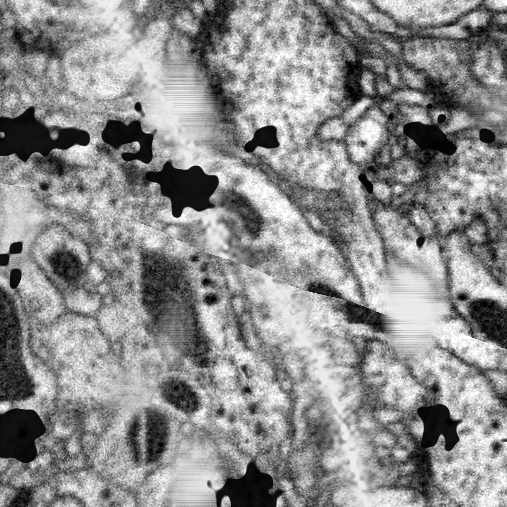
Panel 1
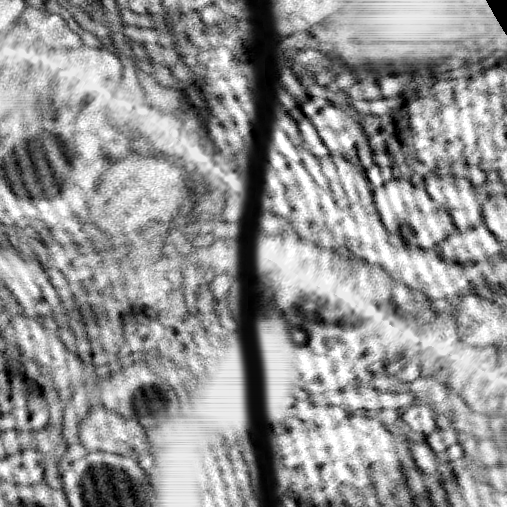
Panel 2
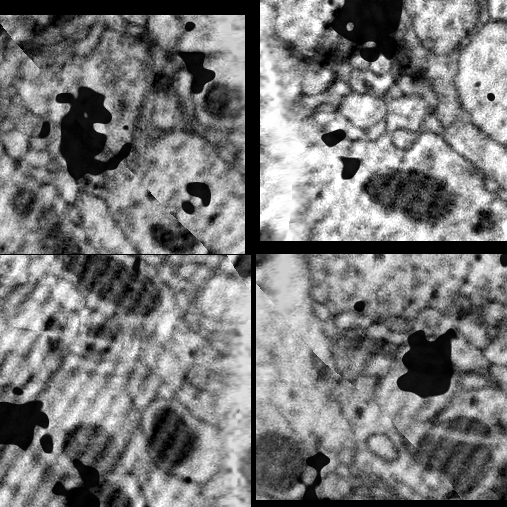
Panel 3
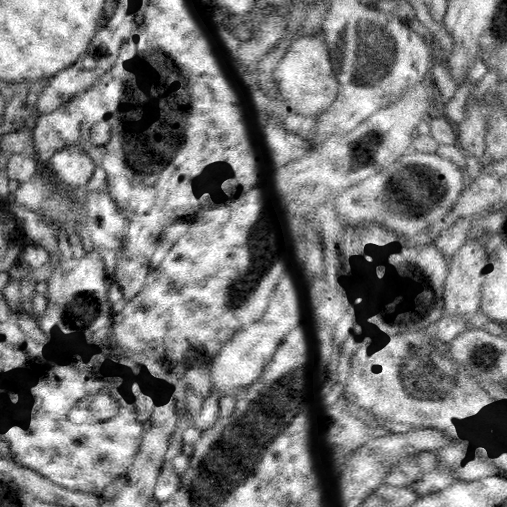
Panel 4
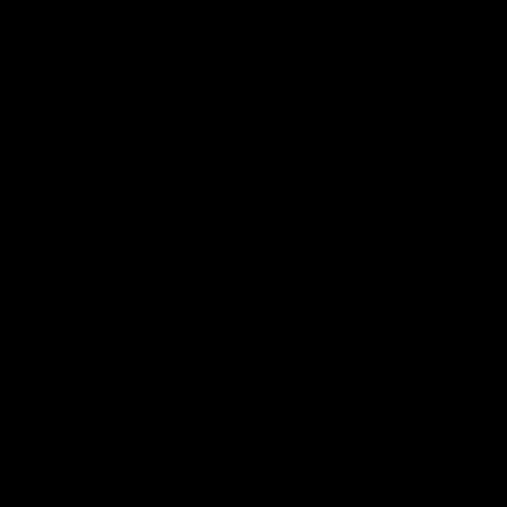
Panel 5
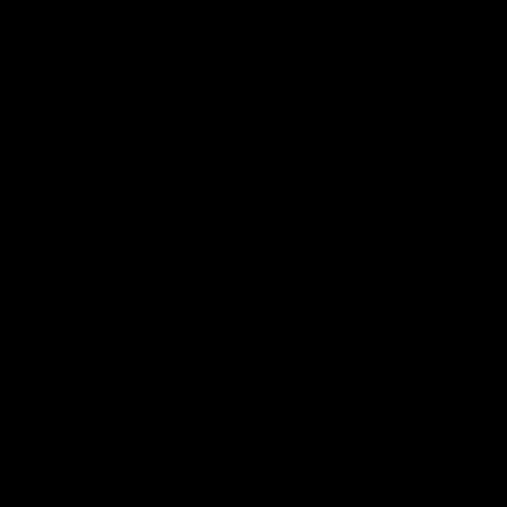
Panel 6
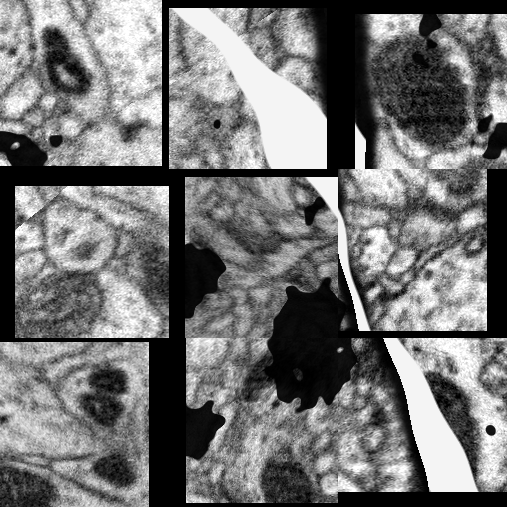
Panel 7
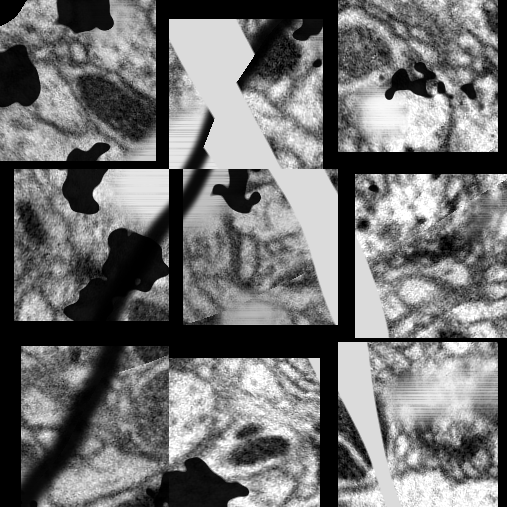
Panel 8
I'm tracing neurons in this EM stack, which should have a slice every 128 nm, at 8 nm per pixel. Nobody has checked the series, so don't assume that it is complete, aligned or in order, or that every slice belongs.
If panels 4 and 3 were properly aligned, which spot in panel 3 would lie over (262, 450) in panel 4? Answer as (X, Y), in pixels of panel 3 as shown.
(30, 246)

